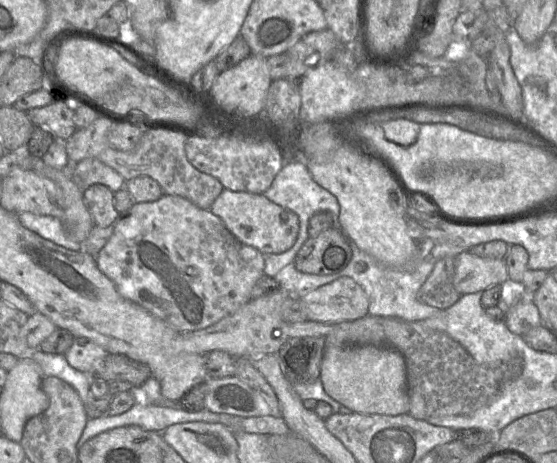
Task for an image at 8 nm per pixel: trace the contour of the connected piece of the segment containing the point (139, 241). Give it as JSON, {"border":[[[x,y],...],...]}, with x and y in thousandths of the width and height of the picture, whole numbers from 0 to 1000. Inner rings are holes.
{"border":[[[294,419],[282,434],[242,438],[230,456],[217,460],[205,482],[205,499],[199,514],[172,551],[172,566],[181,587],[205,609],[221,644],[251,659],[320,717],[346,717],[372,708],[397,689],[420,678],[452,646],[451,629],[465,600],[474,594],[476,551],[458,536],[433,525],[406,492],[399,475],[375,451],[361,451],[325,423]]]}

